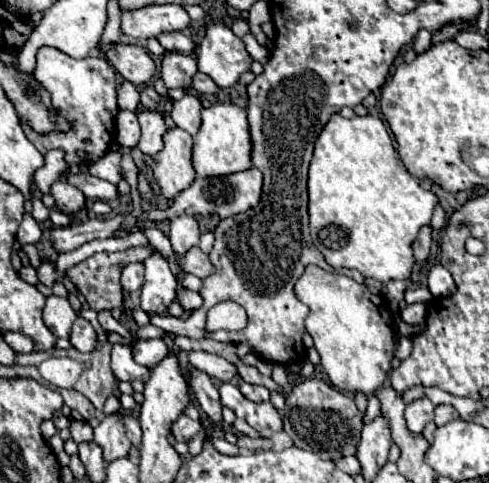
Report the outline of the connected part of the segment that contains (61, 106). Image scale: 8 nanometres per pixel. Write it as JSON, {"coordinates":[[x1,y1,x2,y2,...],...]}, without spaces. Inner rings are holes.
{"coordinates":[[41,48,37,52,37,68,35,68,35,80,51,94,53,110,57,116,65,118,69,122,69,130,51,130,47,134,35,132,27,122,21,122,23,132,27,134,27,140,41,152,47,154,49,150,63,150,65,162,79,164,81,158,77,152,87,152,89,166,101,160,111,144,115,142,115,116,119,112,117,100,115,100,115,80,117,74,113,66,105,58,87,56,81,60,75,60,55,48]]}

